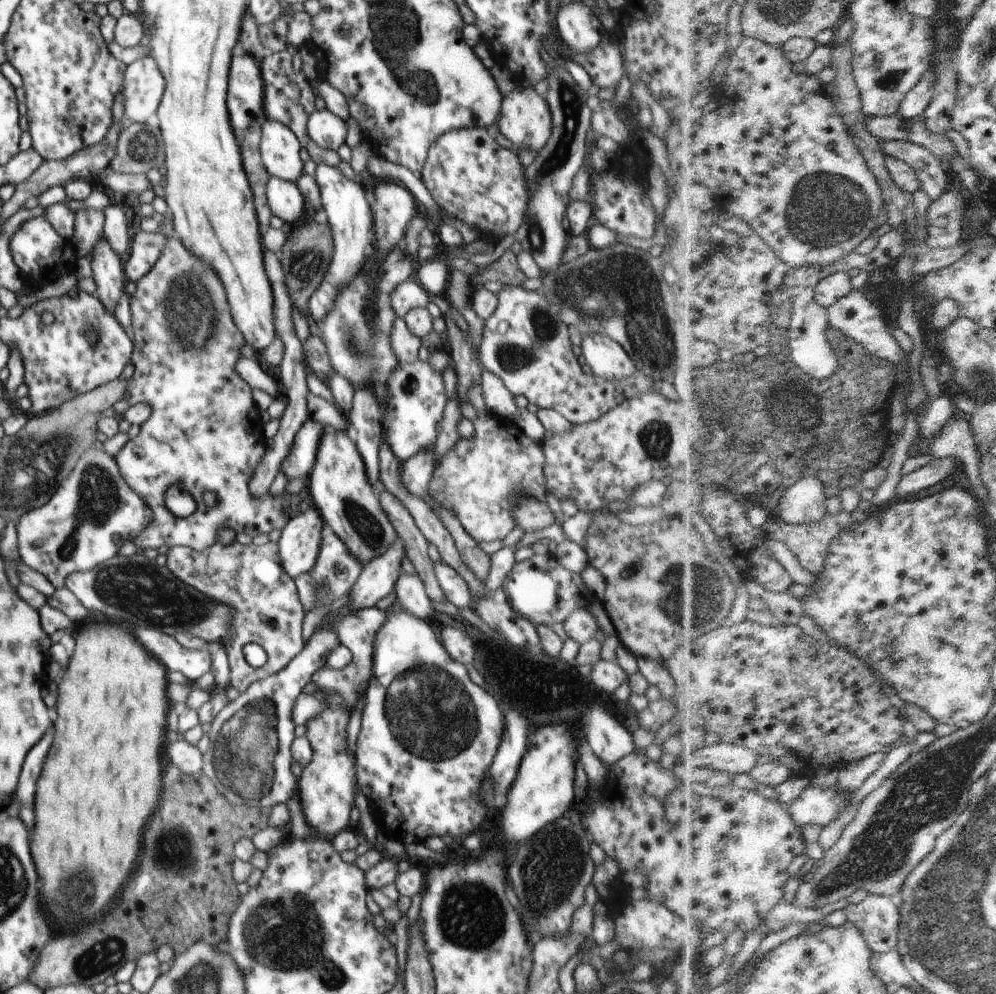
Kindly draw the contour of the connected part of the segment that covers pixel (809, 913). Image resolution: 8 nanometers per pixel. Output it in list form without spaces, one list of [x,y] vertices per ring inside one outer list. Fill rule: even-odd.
[[[782,902],[770,912],[770,916],[764,920],[770,933],[786,927],[790,922],[819,923],[824,919],[822,910],[801,907],[796,904]]]

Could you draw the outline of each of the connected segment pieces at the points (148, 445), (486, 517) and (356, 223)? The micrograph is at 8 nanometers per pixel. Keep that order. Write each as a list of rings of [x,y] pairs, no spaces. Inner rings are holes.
[[[172,236],[168,238],[164,252],[154,264],[154,268],[135,285],[135,292],[129,299],[132,316],[129,337],[133,343],[131,363],[134,365],[134,374],[127,382],[128,388],[124,399],[130,405],[150,404],[152,413],[141,425],[140,434],[128,440],[116,454],[115,462],[124,481],[150,506],[154,518],[148,528],[140,532],[133,541],[134,545],[142,552],[148,548],[158,549],[161,546],[178,545],[201,552],[215,544],[218,540],[217,531],[222,527],[230,528],[236,534],[246,533],[252,537],[269,534],[274,528],[282,531],[292,516],[297,516],[306,508],[302,506],[302,502],[311,502],[310,494],[307,486],[299,494],[283,493],[280,496],[270,496],[267,493],[260,498],[254,498],[248,490],[248,484],[254,476],[254,468],[264,456],[269,441],[265,439],[261,412],[254,403],[251,387],[234,370],[236,360],[242,357],[240,350],[246,344],[246,340],[240,336],[230,316],[222,282],[208,264],[202,264],[202,260],[194,258],[194,254],[184,248],[182,240]],[[174,330],[184,342],[184,348],[176,340]],[[190,346],[198,348],[204,346],[204,348],[198,350]],[[174,484],[190,492],[196,502],[194,514],[178,518],[166,508],[164,494]],[[207,491],[216,494],[215,506],[207,506],[204,502],[203,495]]]
[[[480,383],[474,384],[468,390],[468,401],[480,412],[472,423],[474,424],[474,436],[467,440],[460,438],[450,452],[446,452],[446,458],[435,466],[433,479],[430,485],[430,496],[440,501],[458,518],[460,524],[471,538],[477,543],[503,541],[506,536],[516,527],[516,522],[510,514],[510,508],[516,506],[516,498],[524,492],[532,498],[538,498],[540,502],[546,501],[546,478],[544,477],[545,458],[542,443],[534,442],[528,438],[512,420],[507,417],[496,416],[488,411]]]
[[[318,164],[315,169],[315,180],[320,188],[320,205],[322,218],[329,224],[332,230],[333,256],[332,262],[322,283],[312,294],[308,302],[310,316],[316,324],[326,318],[326,312],[334,308],[334,302],[338,298],[338,292],[350,284],[360,272],[360,268],[366,262],[366,254],[373,247],[375,229],[373,228],[372,205],[366,199],[367,191],[359,179],[346,178],[336,166]]]

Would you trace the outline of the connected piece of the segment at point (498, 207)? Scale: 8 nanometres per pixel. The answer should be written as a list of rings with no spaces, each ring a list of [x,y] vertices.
[[[460,128],[440,136],[429,147],[419,177],[446,216],[466,222],[490,245],[498,243],[493,236],[515,236],[526,215],[530,195],[524,166],[516,152],[502,148],[487,128]]]

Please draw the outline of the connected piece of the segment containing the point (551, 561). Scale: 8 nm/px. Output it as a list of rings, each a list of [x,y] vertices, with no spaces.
[[[534,554],[530,559],[515,562],[501,588],[507,596],[507,602],[520,616],[535,626],[548,627],[557,622],[564,623],[572,612],[578,608],[586,608],[590,593],[581,574],[567,570],[554,556],[538,554]]]

